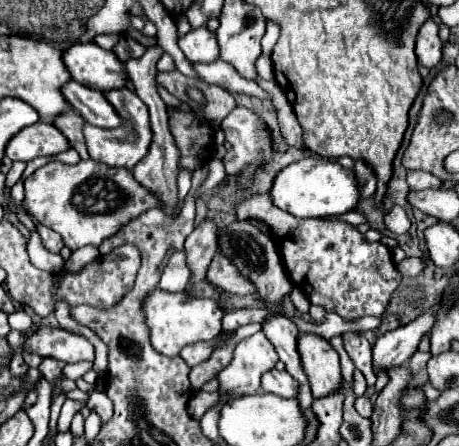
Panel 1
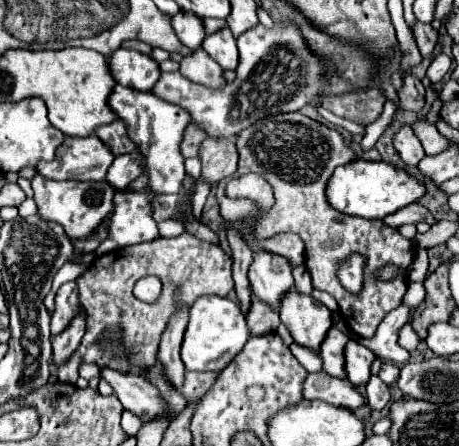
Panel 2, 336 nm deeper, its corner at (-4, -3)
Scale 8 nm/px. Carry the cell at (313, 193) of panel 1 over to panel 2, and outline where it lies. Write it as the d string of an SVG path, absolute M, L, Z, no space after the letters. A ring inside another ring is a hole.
M352 161L334 171L328 181L326 197L334 209L348 215L358 215L366 219L382 219L410 203L416 203L426 193L424 183L420 183L414 175L404 169L386 163L386 161Z

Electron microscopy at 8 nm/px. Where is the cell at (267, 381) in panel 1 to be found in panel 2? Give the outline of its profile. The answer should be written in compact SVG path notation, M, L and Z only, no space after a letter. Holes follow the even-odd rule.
M326 371L310 373L306 377L304 399L318 399L318 401L330 403L334 407L344 407L350 411L366 405L366 399L358 393L354 385L350 385L348 379L332 377Z

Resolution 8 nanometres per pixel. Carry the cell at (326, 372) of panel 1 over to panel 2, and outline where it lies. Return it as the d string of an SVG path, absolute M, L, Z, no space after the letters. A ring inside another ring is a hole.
M290 289L290 293L282 297L278 313L294 341L310 349L318 349L326 331L332 327L330 309L312 295L302 295L296 289Z

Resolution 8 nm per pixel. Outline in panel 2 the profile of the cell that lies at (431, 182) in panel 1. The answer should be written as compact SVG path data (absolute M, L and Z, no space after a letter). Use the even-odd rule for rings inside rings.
M402 125L396 131L392 143L394 143L394 149L398 151L398 155L402 157L402 161L410 167L416 167L420 163L420 159L424 157L424 149L420 145L420 139L414 135L410 125Z

